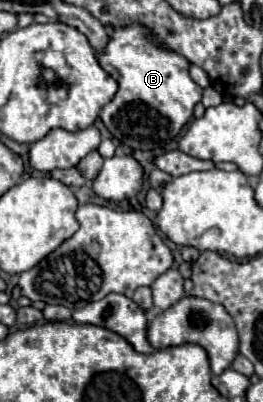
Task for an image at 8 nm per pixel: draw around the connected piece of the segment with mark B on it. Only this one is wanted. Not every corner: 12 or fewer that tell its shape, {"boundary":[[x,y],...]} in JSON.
{"boundary":[[141,22],[97,52],[119,90],[105,128],[133,150],[171,142],[203,96]]}

